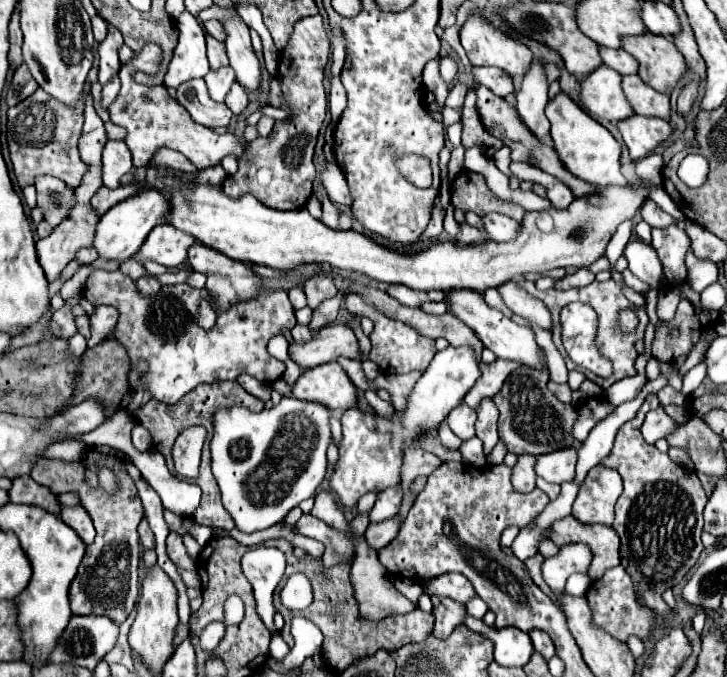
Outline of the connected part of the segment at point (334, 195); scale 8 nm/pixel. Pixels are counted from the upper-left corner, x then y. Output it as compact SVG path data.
M325 166L325 172L323 172L321 178L323 178L323 186L327 188L327 194L331 196L333 202L343 204L343 206L353 204L351 190L349 190L347 180L345 180L345 176L343 176L339 166Z

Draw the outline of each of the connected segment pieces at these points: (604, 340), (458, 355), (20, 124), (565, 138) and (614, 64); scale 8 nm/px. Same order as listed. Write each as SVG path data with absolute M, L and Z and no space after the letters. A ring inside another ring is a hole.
M521 280L519 284L521 284L529 294L533 294L535 298L539 298L539 300L549 308L551 320L553 320L553 328L551 328L553 344L557 346L558 351L563 356L569 371L574 370L576 366L573 361L566 356L565 348L562 343L560 312L563 306L567 306L567 304L571 304L571 302L585 302L585 304L593 306L593 310L595 310L597 316L599 316L601 352L613 362L613 370L615 370L615 374L613 374L609 380L604 380L589 371L585 372L586 378L593 382L599 382L599 386L611 386L615 380L621 380L621 378L627 378L627 376L635 376L635 374L637 374L637 370L635 370L635 360L637 360L639 354L637 354L637 350L635 350L635 340L637 340L637 338L643 338L643 330L645 330L649 318L647 318L647 312L645 312L643 308L635 308L635 306L623 296L623 292L621 292L621 288L619 288L619 284L617 284L615 280L609 280L609 282L597 282L597 280L595 280L593 284L589 284L589 286L585 286L585 288L573 288L573 290L565 290L565 292L563 292L563 290L553 290L553 288L541 292L541 290L535 288L533 282L527 282L527 280ZM627 308L629 308L629 310L635 310L635 314L637 314L637 318L639 318L639 326L637 326L631 334L625 334L625 332L619 328L619 312L623 312L623 310L627 310Z
M447 346L443 352L435 354L425 374L415 384L409 396L407 410L403 412L403 416L395 414L391 424L389 420L377 416L377 426L373 430L373 416L365 416L357 408L349 408L349 412L343 412L343 444L339 448L335 474L331 476L331 490L339 496L339 502L343 506L355 506L363 494L399 484L403 448L411 446L419 434L427 430L437 430L447 414L461 404L463 396L473 388L479 376L479 358L473 348Z
M37 88L37 92L35 94L31 94L29 98L25 98L23 102L19 102L17 106L13 106L13 108L9 108L7 110L7 118L9 118L9 152L11 152L11 162L13 162L13 172L15 172L15 176L17 176L17 182L19 182L19 186L27 186L27 184L33 184L33 178L35 176L39 176L39 174L49 174L49 176L55 176L55 178L59 178L59 180L63 180L65 184L69 184L71 188L77 188L79 184L81 184L81 176L85 174L85 164L81 162L81 158L79 158L79 152L77 152L77 140L79 140L79 136L81 136L81 126L83 126L83 100L85 100L85 94L83 94L83 98L77 102L77 106L75 108L67 108L67 106L63 106L63 104L59 104L57 100L53 100L51 96L47 96L41 88Z
M557 94L555 100L547 104L545 116L551 122L551 138L559 154L559 160L573 176L595 186L629 186L630 183L621 174L621 146L617 144L617 140L609 134L607 128L603 128L597 120L585 114L567 94Z
M601 46L599 56L603 64L607 64L619 74L637 74L637 60L633 60L633 56L629 56L625 50L613 50L613 48Z

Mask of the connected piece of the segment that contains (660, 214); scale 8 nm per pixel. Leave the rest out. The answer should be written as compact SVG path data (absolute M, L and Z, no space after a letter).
M645 200L643 202L643 206L641 206L641 216L643 216L643 220L649 224L649 226L653 226L653 228L667 228L669 224L673 224L675 220L667 214L667 212L663 212L653 200Z

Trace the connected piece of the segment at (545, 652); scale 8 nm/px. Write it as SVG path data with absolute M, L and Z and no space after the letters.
M531 630L531 632L529 632L529 636L531 636L531 642L533 642L535 650L537 650L537 652L539 652L545 660L549 660L549 658L555 654L553 640L549 638L549 634L547 634L547 632L541 632L541 630Z

